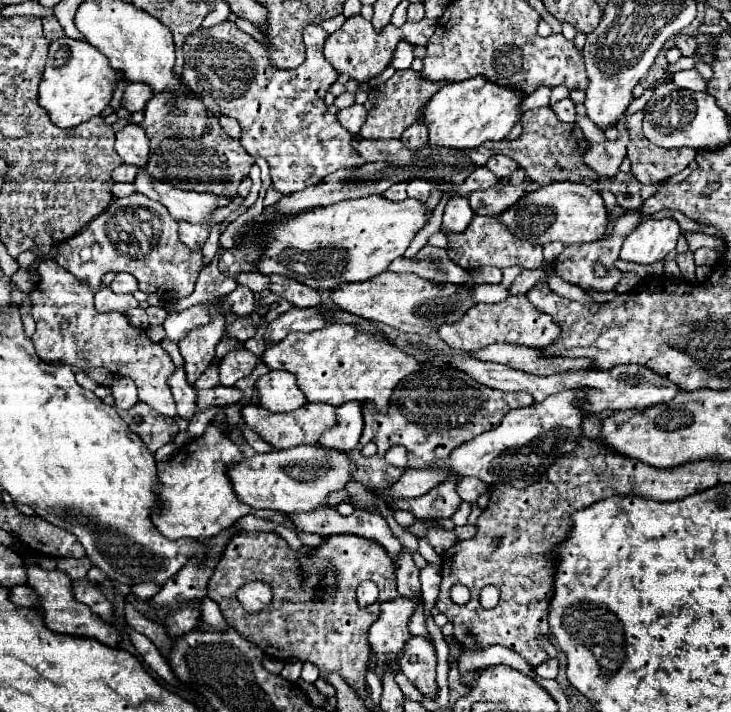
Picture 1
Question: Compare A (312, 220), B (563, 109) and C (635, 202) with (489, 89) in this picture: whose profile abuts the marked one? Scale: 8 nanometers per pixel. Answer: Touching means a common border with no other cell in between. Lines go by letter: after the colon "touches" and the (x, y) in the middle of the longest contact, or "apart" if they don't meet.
A: apart
B: apart
C: touches (465, 148)

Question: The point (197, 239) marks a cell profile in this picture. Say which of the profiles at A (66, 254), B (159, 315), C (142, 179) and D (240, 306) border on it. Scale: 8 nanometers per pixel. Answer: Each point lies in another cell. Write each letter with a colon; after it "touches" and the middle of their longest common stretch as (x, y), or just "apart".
A: touches (183, 242)
B: apart
C: touches (192, 223)
D: apart

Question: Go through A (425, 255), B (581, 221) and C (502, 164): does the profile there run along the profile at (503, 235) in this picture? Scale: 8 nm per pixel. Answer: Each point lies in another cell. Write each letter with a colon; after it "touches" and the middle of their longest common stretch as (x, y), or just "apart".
A: touches (455, 261)
B: touches (516, 235)
C: apart

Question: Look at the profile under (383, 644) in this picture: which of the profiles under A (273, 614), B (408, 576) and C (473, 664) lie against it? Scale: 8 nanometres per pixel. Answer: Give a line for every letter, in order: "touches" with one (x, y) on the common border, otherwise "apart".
A: touches (373, 622)
B: touches (408, 596)
C: apart

